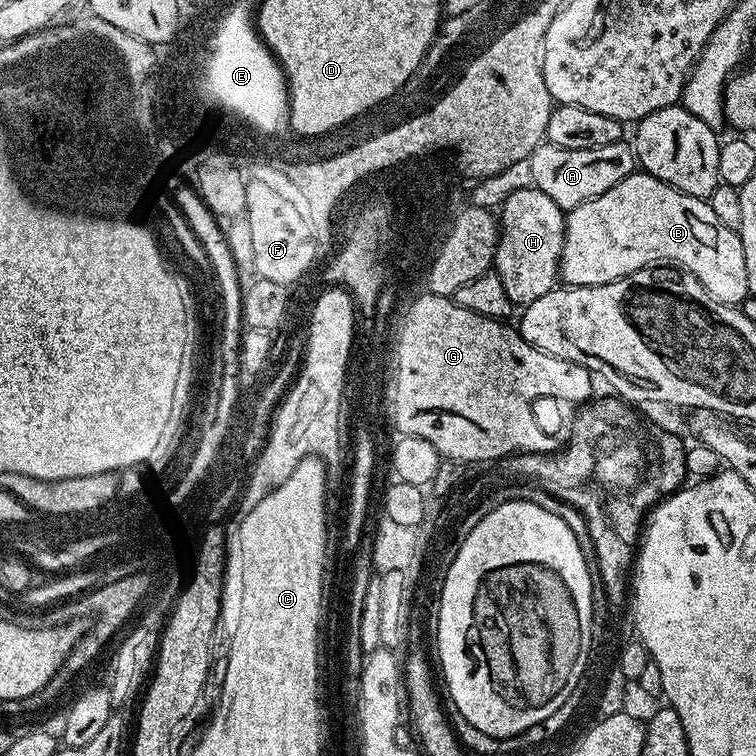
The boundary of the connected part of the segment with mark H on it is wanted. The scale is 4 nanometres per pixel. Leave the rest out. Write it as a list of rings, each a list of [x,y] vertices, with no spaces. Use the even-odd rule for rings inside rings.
[[[534,186],[514,190],[499,206],[494,271],[498,274],[498,278],[502,278],[502,287],[506,289],[506,295],[510,297],[513,306],[534,302],[534,298],[542,298],[542,294],[557,287],[560,255],[564,245],[565,215],[565,209],[560,208],[558,202],[554,202],[554,198],[542,194],[542,190]]]

